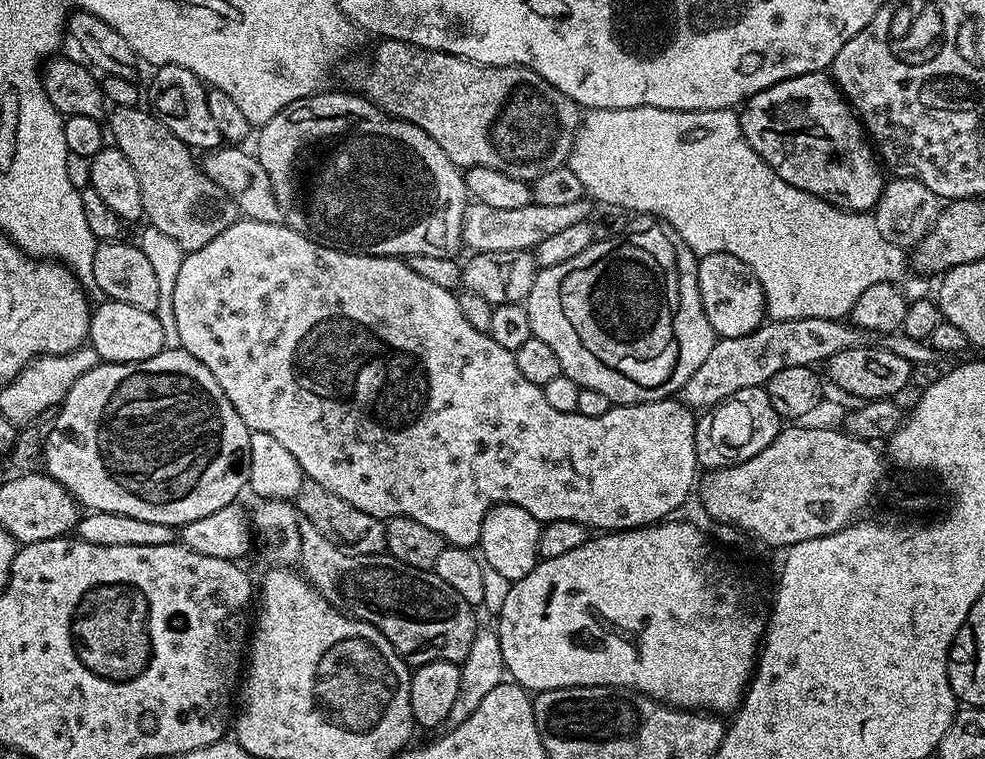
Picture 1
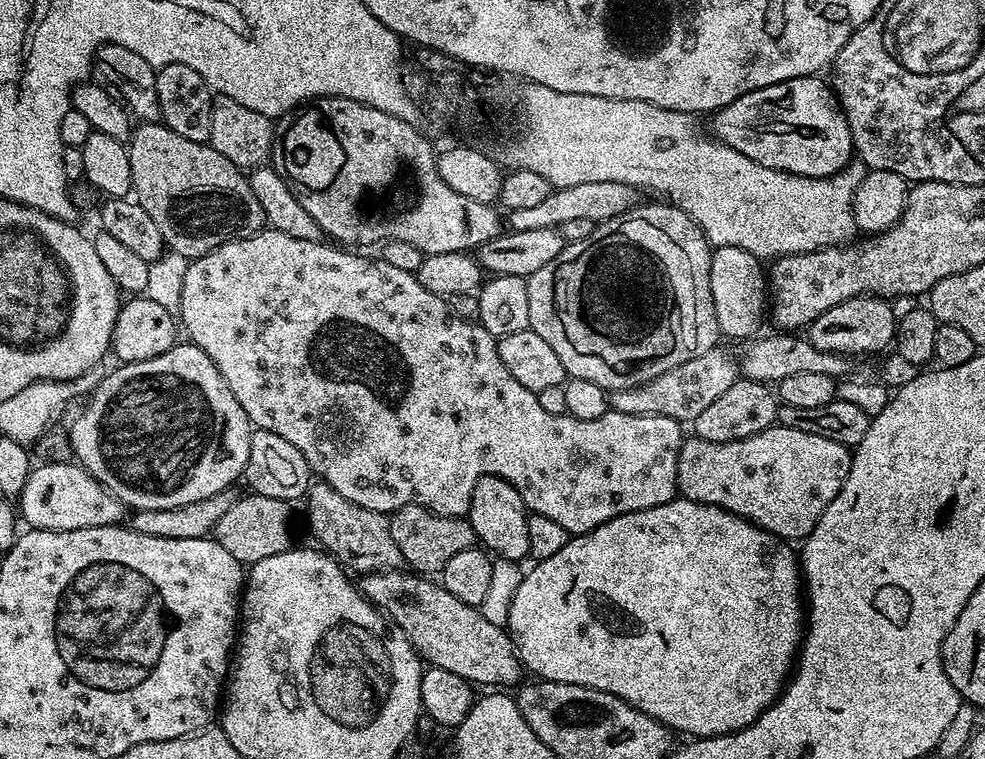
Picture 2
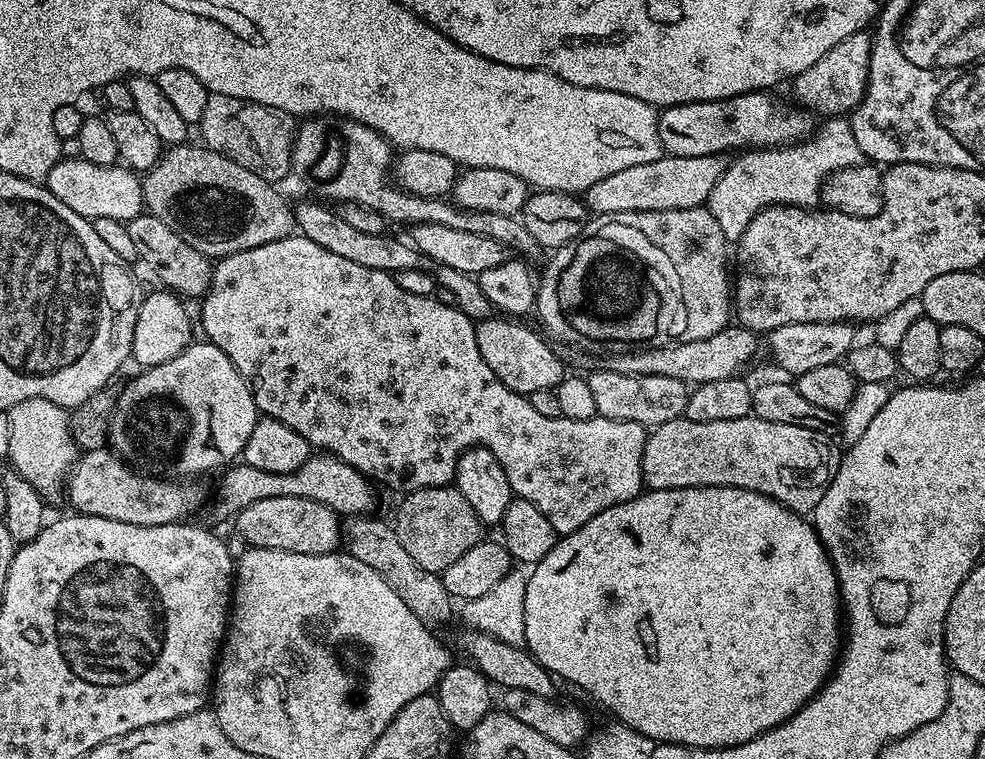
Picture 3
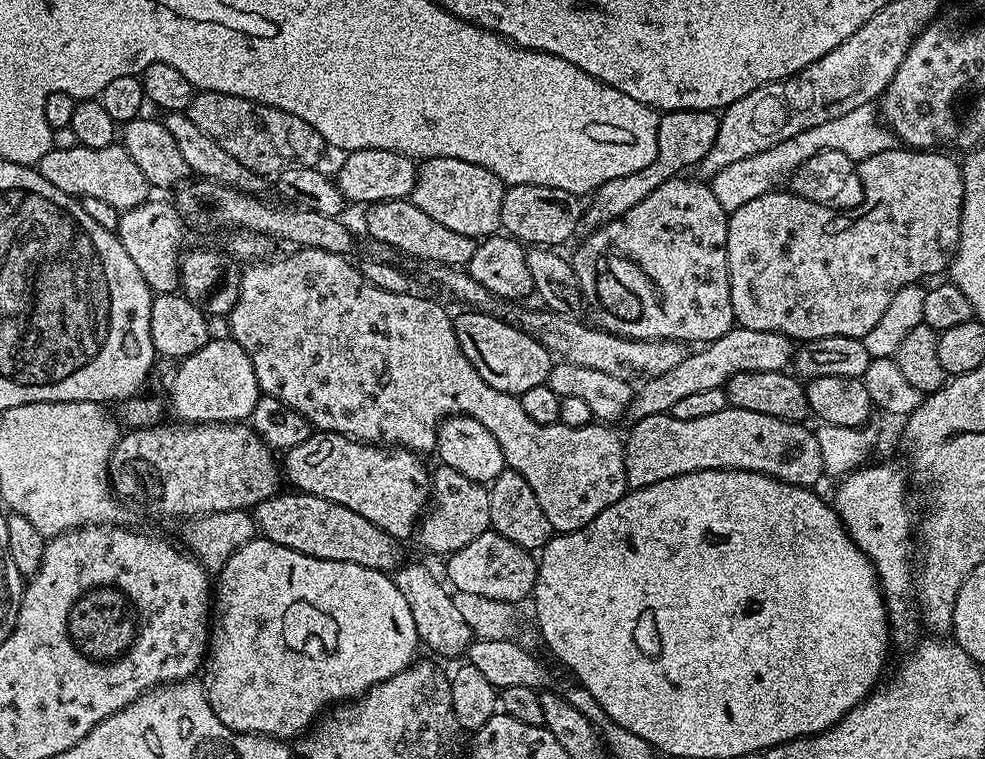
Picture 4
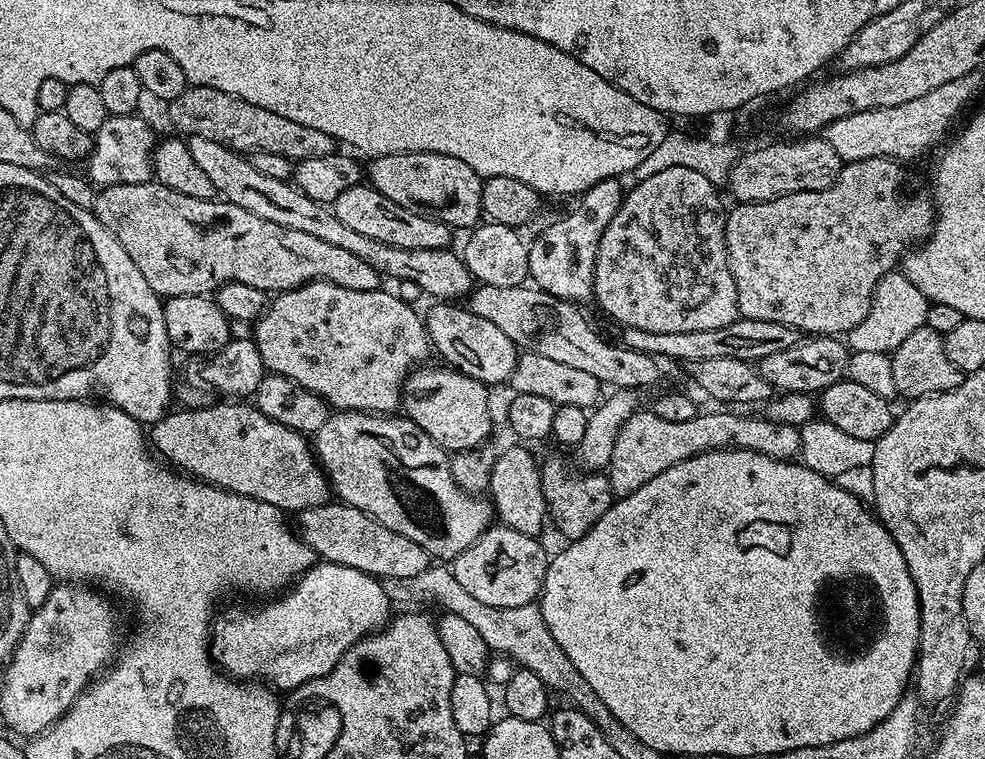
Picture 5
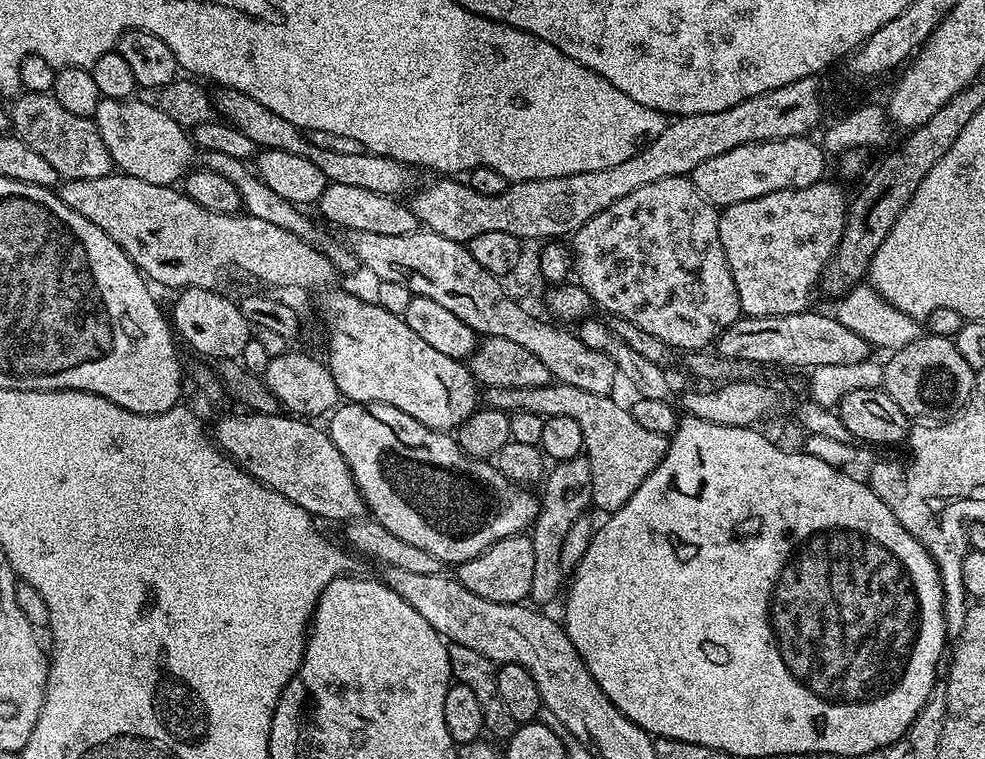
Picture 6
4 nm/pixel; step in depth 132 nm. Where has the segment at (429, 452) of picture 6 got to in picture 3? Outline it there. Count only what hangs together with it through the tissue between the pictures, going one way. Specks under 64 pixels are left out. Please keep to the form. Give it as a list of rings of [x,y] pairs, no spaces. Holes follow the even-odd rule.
[[[312,454],[298,470],[290,474],[270,474],[270,470],[258,470],[254,466],[243,462],[236,462],[223,473],[220,480],[220,489],[216,497],[211,497],[206,513],[213,520],[213,525],[220,524],[223,520],[231,521],[246,506],[258,502],[262,498],[310,498],[314,502],[322,502],[330,510],[334,510],[341,517],[366,516],[377,511],[376,491],[377,485],[363,476],[354,466],[342,462],[336,456],[327,454]]]

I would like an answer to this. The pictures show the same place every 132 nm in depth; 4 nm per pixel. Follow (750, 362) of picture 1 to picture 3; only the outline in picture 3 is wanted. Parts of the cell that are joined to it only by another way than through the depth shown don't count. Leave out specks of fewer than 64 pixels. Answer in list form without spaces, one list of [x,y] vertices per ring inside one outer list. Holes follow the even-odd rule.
[[[607,366],[587,373],[586,379],[594,397],[597,416],[614,418],[618,422],[638,422],[649,430],[681,419],[690,393],[689,385],[678,378],[666,378],[663,374],[618,374]]]

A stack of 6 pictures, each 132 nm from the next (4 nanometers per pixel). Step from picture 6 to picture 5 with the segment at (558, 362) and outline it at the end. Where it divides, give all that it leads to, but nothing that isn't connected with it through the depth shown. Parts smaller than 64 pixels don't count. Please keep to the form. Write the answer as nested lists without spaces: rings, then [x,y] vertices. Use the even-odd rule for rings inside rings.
[[[187,137],[186,143],[195,164],[214,182],[214,190],[229,204],[242,206],[242,210],[250,210],[250,214],[258,214],[258,218],[266,218],[266,222],[278,222],[278,226],[290,226],[290,230],[303,230],[305,234],[314,234],[314,238],[322,238],[322,242],[330,242],[339,246],[349,254],[362,258],[385,277],[393,276],[393,281],[409,280],[418,282],[421,293],[428,292],[440,302],[456,302],[467,297],[474,288],[470,270],[459,255],[452,250],[402,250],[390,246],[386,242],[374,242],[374,238],[366,238],[366,234],[358,234],[345,226],[331,207],[319,204],[314,198],[302,194],[295,183],[278,178],[270,178],[254,170],[251,159],[241,153],[222,146],[218,142],[210,142],[210,138]]]

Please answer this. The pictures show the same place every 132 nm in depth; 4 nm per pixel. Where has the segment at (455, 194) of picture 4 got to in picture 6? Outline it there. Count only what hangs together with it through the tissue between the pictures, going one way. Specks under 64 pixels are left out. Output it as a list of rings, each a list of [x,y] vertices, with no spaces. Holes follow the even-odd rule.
[[[220,88],[217,93],[214,96],[215,111],[219,115],[221,112],[224,115],[221,117],[233,128],[246,134],[246,138],[250,138],[250,142],[254,142],[264,150],[269,148],[282,150],[286,154],[298,154],[302,158],[314,162],[314,166],[318,166],[318,170],[322,170],[322,174],[330,184],[358,186],[362,190],[374,190],[374,194],[386,194],[397,198],[407,197],[413,190],[421,187],[421,173],[413,165],[403,164],[394,158],[374,156],[365,151],[362,154],[338,154],[335,150],[322,150],[311,144],[301,129],[286,122],[286,118],[274,114],[274,110],[266,110],[266,106],[262,106],[262,102],[254,102],[254,98],[233,88]]]

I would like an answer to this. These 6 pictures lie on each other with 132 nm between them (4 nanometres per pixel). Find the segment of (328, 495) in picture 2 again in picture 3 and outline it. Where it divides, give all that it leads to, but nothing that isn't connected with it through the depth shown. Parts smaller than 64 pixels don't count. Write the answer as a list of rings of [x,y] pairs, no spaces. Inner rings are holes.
[[[376,514],[354,516],[343,525],[348,555],[358,558],[358,562],[366,562],[370,570],[378,570],[378,574],[390,582],[394,594],[398,594],[398,598],[402,598],[402,602],[406,602],[406,606],[410,606],[424,624],[437,626],[446,623],[454,616],[454,601],[443,579],[435,572],[422,570],[422,566],[418,566],[418,562],[414,562],[414,558],[410,558],[408,551],[402,547],[402,542],[398,542],[395,527],[378,517]]]

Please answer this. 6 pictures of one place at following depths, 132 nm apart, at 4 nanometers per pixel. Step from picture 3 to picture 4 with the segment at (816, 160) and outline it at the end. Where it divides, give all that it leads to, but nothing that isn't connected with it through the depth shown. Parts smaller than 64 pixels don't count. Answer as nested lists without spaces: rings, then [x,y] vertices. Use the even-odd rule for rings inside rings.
[[[872,104],[858,106],[858,110],[842,114],[842,118],[830,118],[830,122],[822,122],[822,126],[810,126],[810,130],[802,130],[802,134],[794,134],[794,138],[786,138],[786,142],[770,146],[770,150],[762,150],[762,154],[742,158],[742,162],[734,162],[734,166],[726,166],[726,170],[711,177],[710,187],[714,198],[718,198],[725,212],[731,214],[738,210],[738,206],[746,206],[746,202],[766,194],[773,186],[783,185],[780,183],[783,180],[785,183],[806,158],[814,158],[814,154],[822,150],[838,150],[859,162],[874,158],[874,154],[882,154],[882,150],[890,150],[897,144],[896,137],[884,127]]]

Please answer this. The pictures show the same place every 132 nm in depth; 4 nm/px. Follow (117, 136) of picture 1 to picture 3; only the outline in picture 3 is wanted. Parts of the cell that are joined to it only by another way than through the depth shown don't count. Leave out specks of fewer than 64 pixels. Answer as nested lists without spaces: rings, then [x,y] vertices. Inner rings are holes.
[[[192,143],[171,145],[161,155],[160,161],[143,173],[144,207],[151,215],[166,222],[174,234],[185,238],[195,249],[216,260],[242,250],[254,249],[255,246],[281,241],[297,231],[293,205],[284,201],[283,194],[276,189],[279,187],[273,181],[263,180],[254,174],[254,170],[238,166],[238,162],[218,154],[213,148]]]

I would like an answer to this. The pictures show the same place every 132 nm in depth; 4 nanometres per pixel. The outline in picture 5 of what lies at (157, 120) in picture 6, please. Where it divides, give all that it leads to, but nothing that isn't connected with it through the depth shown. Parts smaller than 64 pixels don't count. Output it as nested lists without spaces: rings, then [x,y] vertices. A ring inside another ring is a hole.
[[[143,115],[109,116],[95,132],[92,151],[86,159],[86,176],[93,185],[105,188],[119,184],[146,184],[153,179],[152,152],[158,143],[158,136],[143,120]]]

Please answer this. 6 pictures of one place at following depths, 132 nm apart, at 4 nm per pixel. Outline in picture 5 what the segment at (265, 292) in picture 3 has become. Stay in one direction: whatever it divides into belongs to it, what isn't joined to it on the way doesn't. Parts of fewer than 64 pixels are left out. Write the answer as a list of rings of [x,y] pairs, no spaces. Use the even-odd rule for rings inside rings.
[[[315,280],[289,292],[279,293],[254,324],[254,328],[256,328],[254,339],[258,346],[258,354],[262,354],[262,362],[265,369],[277,376],[288,376],[294,382],[298,382],[298,386],[306,386],[306,390],[310,390],[322,397],[327,402],[329,409],[341,412],[395,413],[402,404],[402,385],[409,371],[423,365],[427,361],[424,359],[427,358],[428,352],[430,356],[430,345],[428,342],[428,328],[424,325],[424,316],[421,313],[416,313],[417,309],[413,305],[402,302],[402,298],[398,298],[395,291],[384,291],[363,292],[362,290],[346,290],[346,286],[334,286],[325,280]],[[552,456],[546,459],[540,466],[542,478],[542,494],[548,503],[550,524],[557,528],[565,537],[565,541],[571,542],[582,538],[610,510],[614,503],[612,487],[607,475],[599,472],[581,472],[579,468],[568,464],[560,456]]]

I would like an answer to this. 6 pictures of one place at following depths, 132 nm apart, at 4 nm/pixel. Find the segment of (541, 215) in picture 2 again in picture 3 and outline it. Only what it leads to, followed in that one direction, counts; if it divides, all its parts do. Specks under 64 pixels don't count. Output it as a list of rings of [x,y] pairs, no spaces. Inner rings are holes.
[[[662,154],[654,162],[642,162],[642,166],[630,166],[594,182],[586,193],[586,204],[593,213],[605,212],[657,212],[658,210],[690,210],[707,205],[718,178],[726,174],[730,163],[727,155],[682,158]]]

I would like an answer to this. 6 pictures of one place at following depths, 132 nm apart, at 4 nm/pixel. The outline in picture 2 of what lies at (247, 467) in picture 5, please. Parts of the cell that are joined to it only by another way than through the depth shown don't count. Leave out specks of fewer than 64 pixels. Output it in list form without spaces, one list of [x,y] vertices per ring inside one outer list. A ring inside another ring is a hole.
[[[75,462],[67,464],[42,464],[37,463],[32,473],[26,478],[26,486],[22,486],[18,497],[18,516],[24,520],[29,529],[41,528],[42,530],[90,530],[98,526],[119,525],[123,518],[126,506],[110,490],[106,490],[92,477],[86,469]]]

